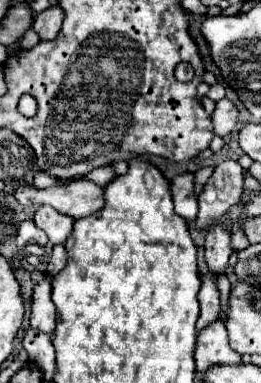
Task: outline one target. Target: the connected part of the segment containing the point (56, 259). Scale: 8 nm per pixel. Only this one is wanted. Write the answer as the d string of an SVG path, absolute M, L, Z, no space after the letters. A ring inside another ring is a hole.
M55 245L55 247L53 247L53 253L51 253L51 261L49 261L47 271L49 271L51 275L55 275L55 273L59 273L65 265L67 265L65 245Z

